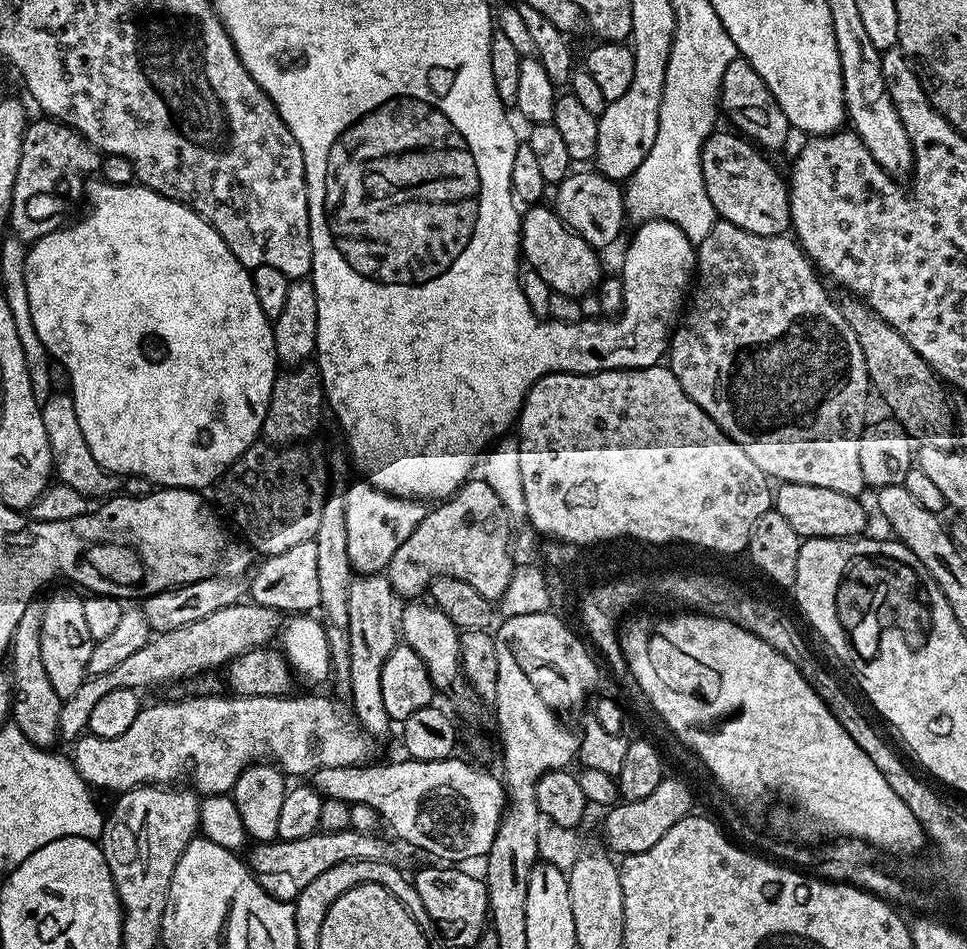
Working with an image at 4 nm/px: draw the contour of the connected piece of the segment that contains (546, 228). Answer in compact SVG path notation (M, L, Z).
M532 206L523 213L520 222L520 250L527 267L537 272L551 288L567 296L587 296L602 279L597 249L591 248L556 216L551 207Z

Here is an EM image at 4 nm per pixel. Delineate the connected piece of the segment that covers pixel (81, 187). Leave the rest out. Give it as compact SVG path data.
M51 118L33 119L24 132L22 142L22 162L18 162L18 178L14 182L14 194L12 195L12 210L10 213L10 232L23 240L25 245L31 246L46 234L56 232L65 227L66 220L62 217L72 208L76 199L81 199L89 179L88 171L99 169L102 159L101 153L97 152L92 145L80 137L80 133L71 124L63 124L60 120Z

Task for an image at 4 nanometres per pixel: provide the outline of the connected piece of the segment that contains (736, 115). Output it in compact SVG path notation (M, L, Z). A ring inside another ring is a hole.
M742 58L730 62L726 66L726 74L722 74L719 107L733 124L729 125L761 149L780 148L788 140L790 125L786 114L782 114L782 106L778 106L774 94L770 94L770 86L758 78L758 70L754 70L754 66Z

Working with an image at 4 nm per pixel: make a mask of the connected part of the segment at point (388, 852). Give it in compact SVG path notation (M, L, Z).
M347 828L345 832L325 832L317 830L312 836L298 838L297 840L275 839L271 842L260 842L255 845L256 849L252 852L250 867L257 880L260 881L265 890L276 899L295 901L296 896L302 890L306 890L309 882L314 882L318 874L323 874L325 870L330 870L330 866L338 866L338 862L347 860L387 860L395 861L396 852L384 840L379 840L378 835L371 832L355 832L353 828Z

